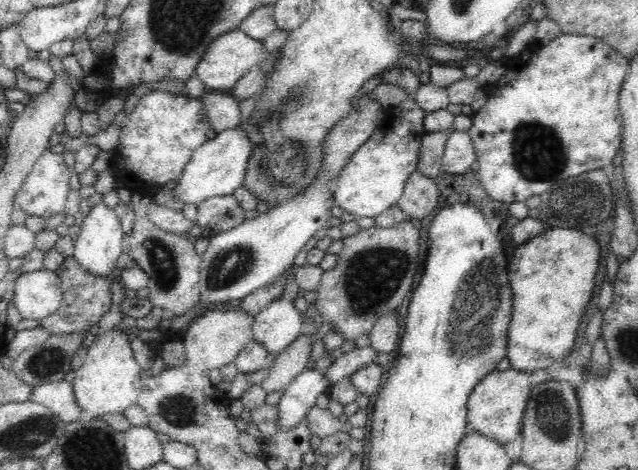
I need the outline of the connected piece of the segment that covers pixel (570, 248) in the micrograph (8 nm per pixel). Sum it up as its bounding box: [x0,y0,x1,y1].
[506,228,600,373]

